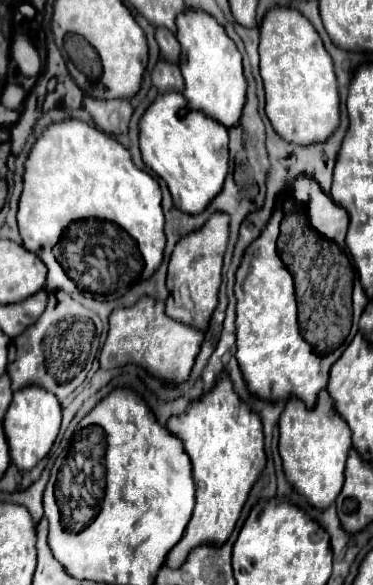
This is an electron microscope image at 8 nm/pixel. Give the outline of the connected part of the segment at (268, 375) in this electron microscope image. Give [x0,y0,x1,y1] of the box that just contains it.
[237,213,341,409]

